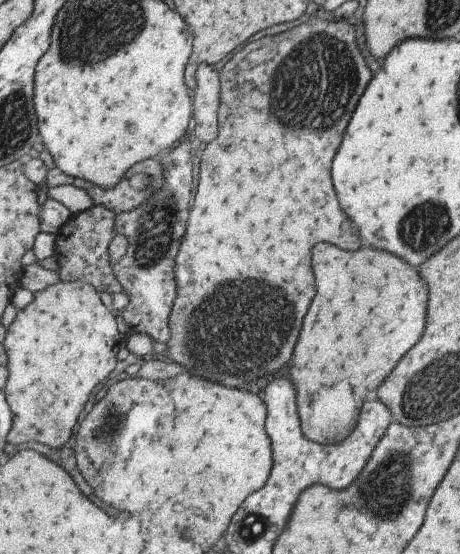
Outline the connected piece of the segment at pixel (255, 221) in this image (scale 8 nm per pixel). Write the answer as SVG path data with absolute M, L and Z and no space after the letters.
M304 22L284 31L284 34L262 37L262 40L254 41L248 48L242 47L242 52L234 54L232 60L223 66L220 71L222 100L220 105L220 138L216 142L210 142L202 152L199 163L199 176L196 187L196 200L192 206L192 228L188 228L184 244L180 248L176 258L176 282L178 286L178 298L172 316L170 316L170 328L172 328L172 340L167 342L169 347L167 355L172 362L184 364L192 374L198 374L202 378L208 378L212 382L248 390L252 382L258 378L270 376L274 372L280 372L292 358L294 346L304 322L304 316L312 304L315 288L310 265L310 250L318 242L336 244L344 250L358 250L360 248L360 234L356 232L354 224L348 222L348 216L342 212L334 184L332 184L332 160L342 144L344 132L354 116L354 110L366 92L372 72L366 66L358 40L354 34L354 28L350 22Z

